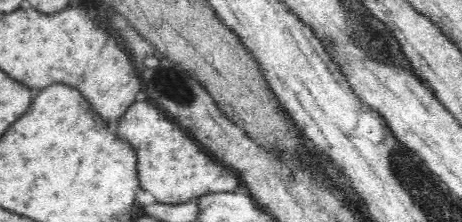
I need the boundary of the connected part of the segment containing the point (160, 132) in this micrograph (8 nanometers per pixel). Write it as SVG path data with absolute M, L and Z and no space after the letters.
M136 102L122 116L120 136L134 140L138 148L138 175L140 186L156 201L166 204L182 204L216 192L234 192L242 184L240 174L226 168L213 158L210 152L200 148L178 124L168 120L164 112L148 102Z

